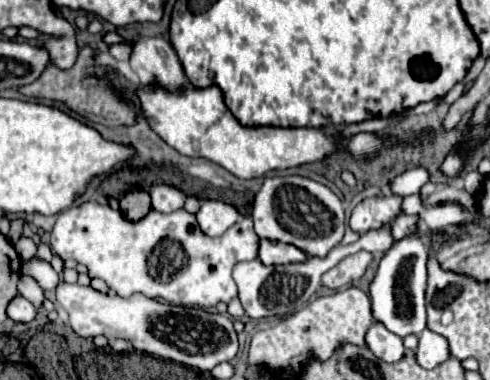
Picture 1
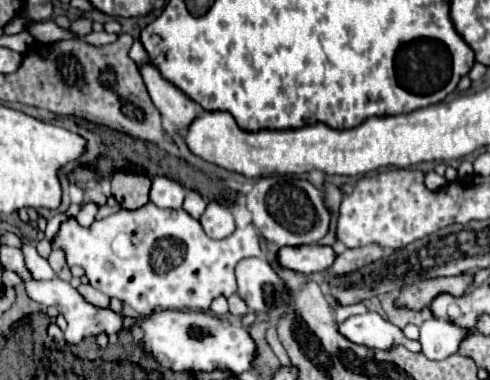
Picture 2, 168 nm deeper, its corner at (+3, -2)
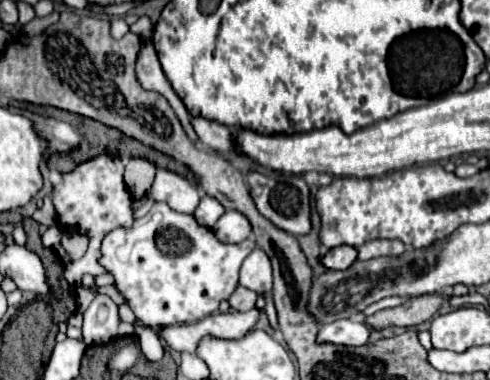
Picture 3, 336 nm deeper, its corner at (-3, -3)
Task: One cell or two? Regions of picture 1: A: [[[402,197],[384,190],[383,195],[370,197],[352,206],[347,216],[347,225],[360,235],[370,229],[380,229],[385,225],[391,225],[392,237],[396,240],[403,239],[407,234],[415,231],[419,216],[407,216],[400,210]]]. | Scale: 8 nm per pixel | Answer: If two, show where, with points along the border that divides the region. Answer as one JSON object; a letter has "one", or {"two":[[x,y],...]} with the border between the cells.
{"A":"one"}

